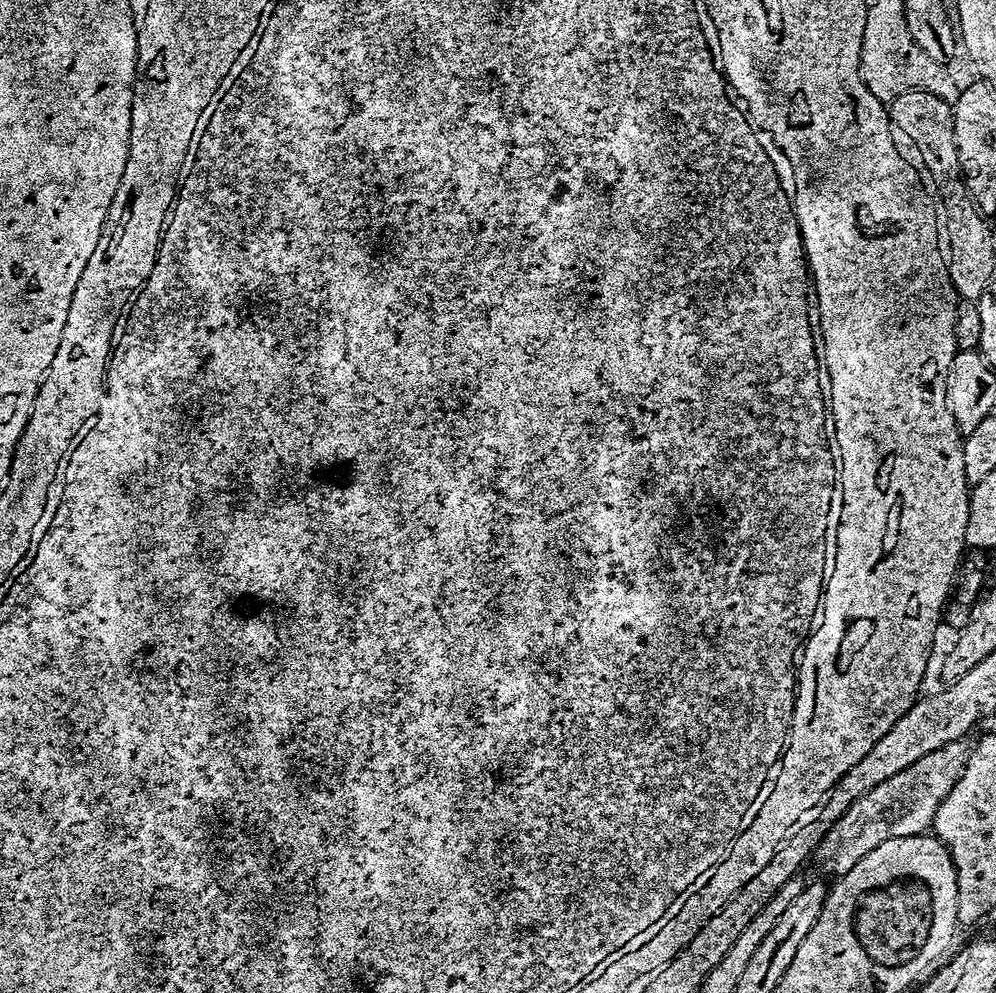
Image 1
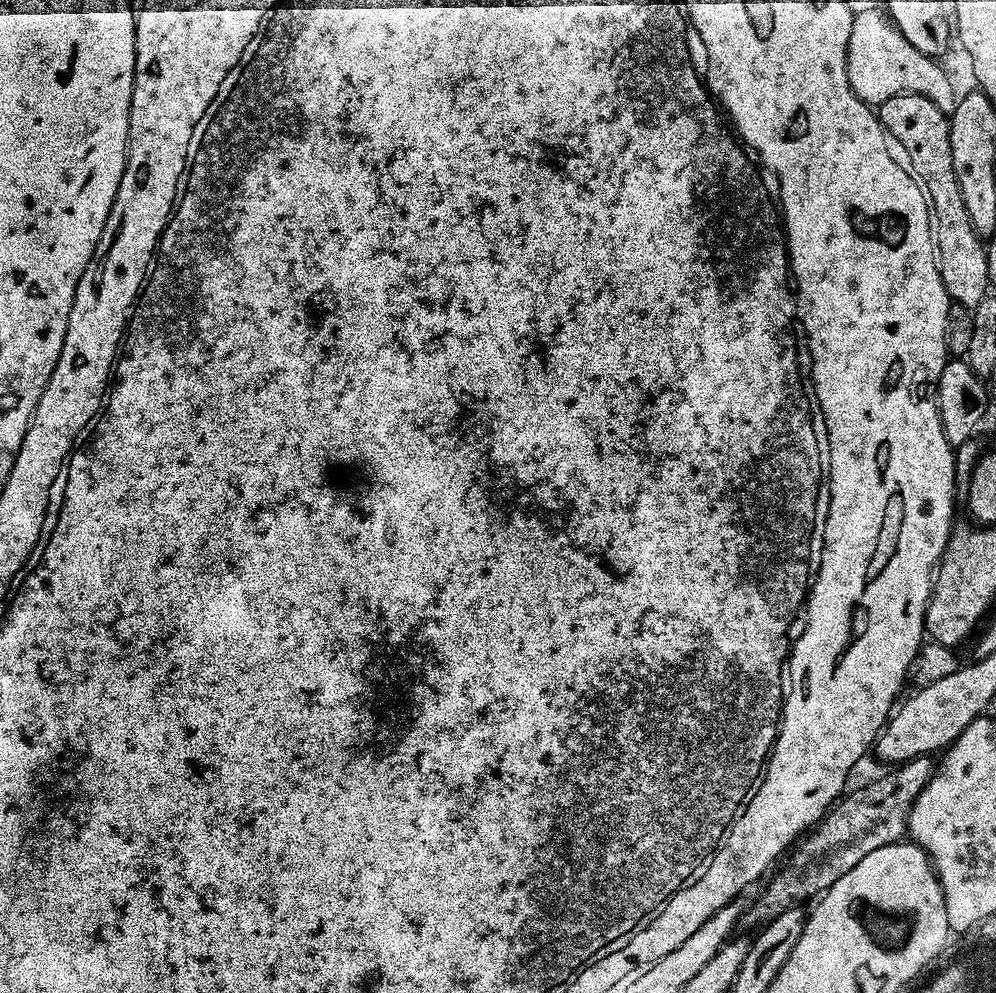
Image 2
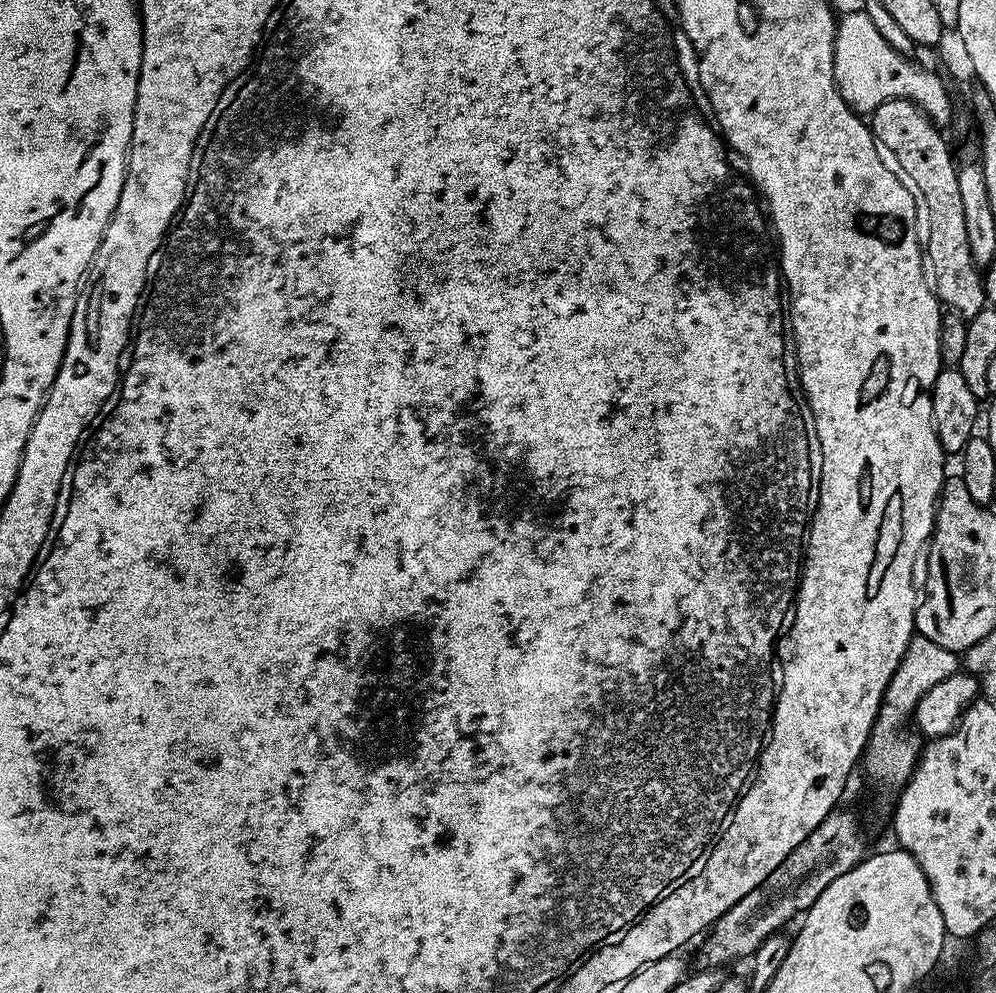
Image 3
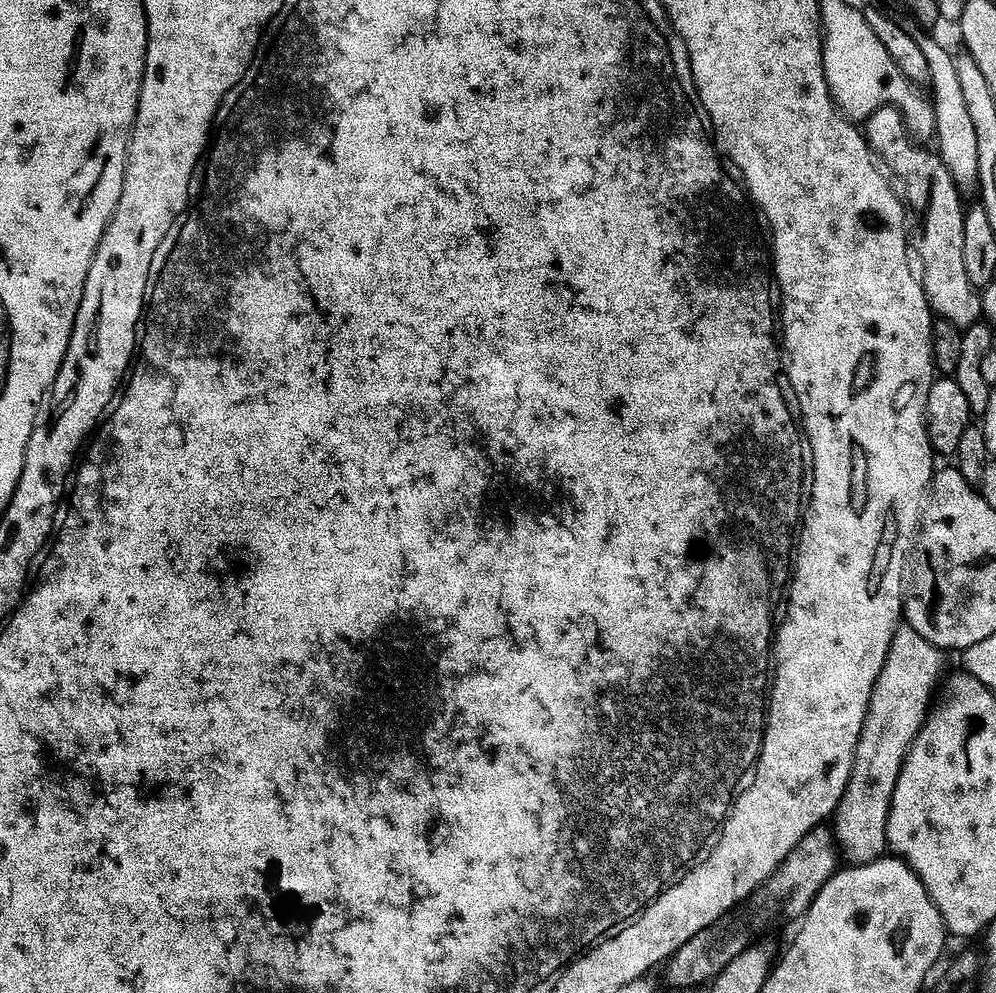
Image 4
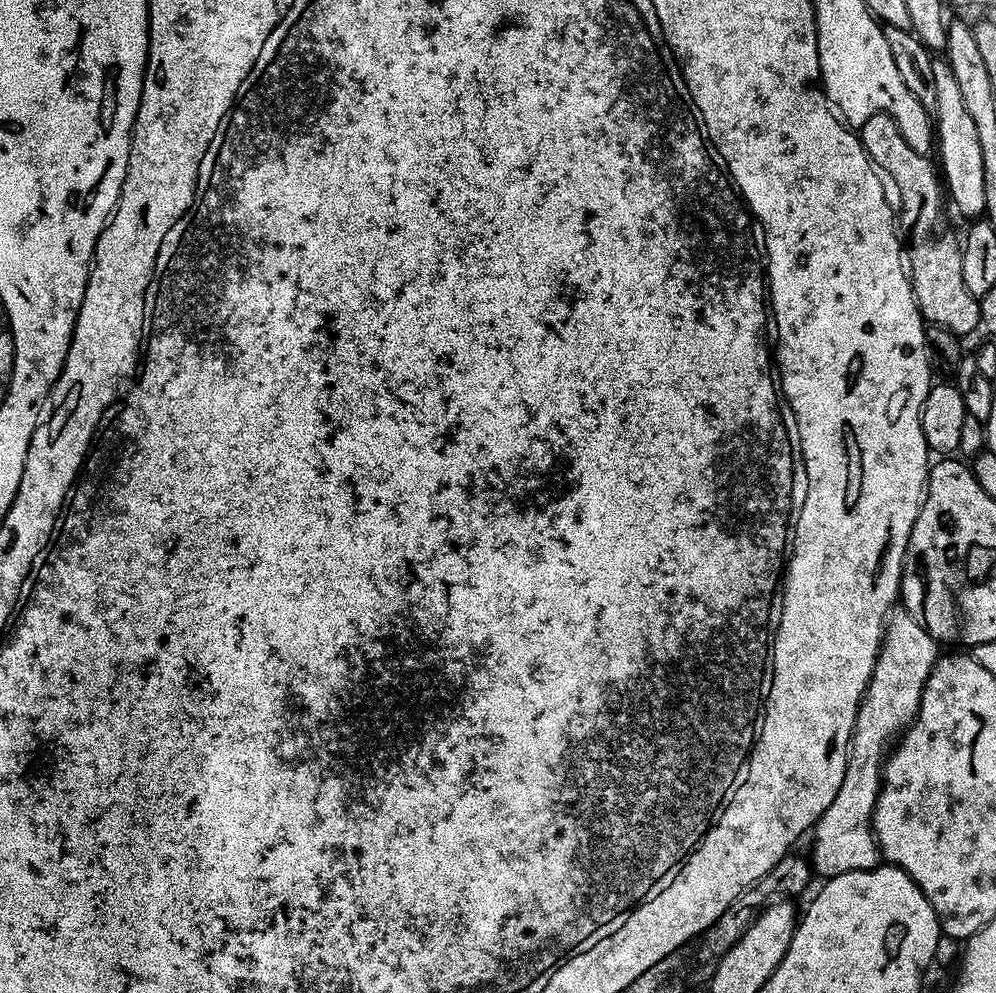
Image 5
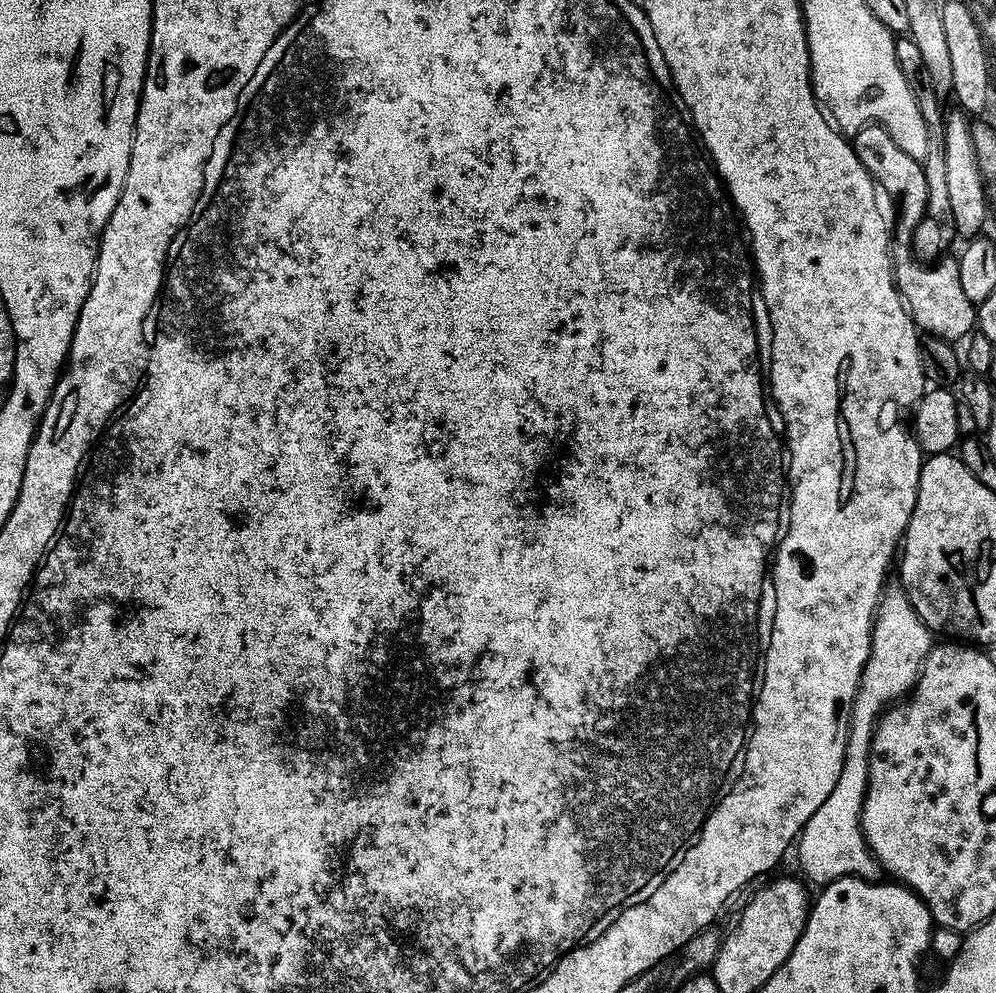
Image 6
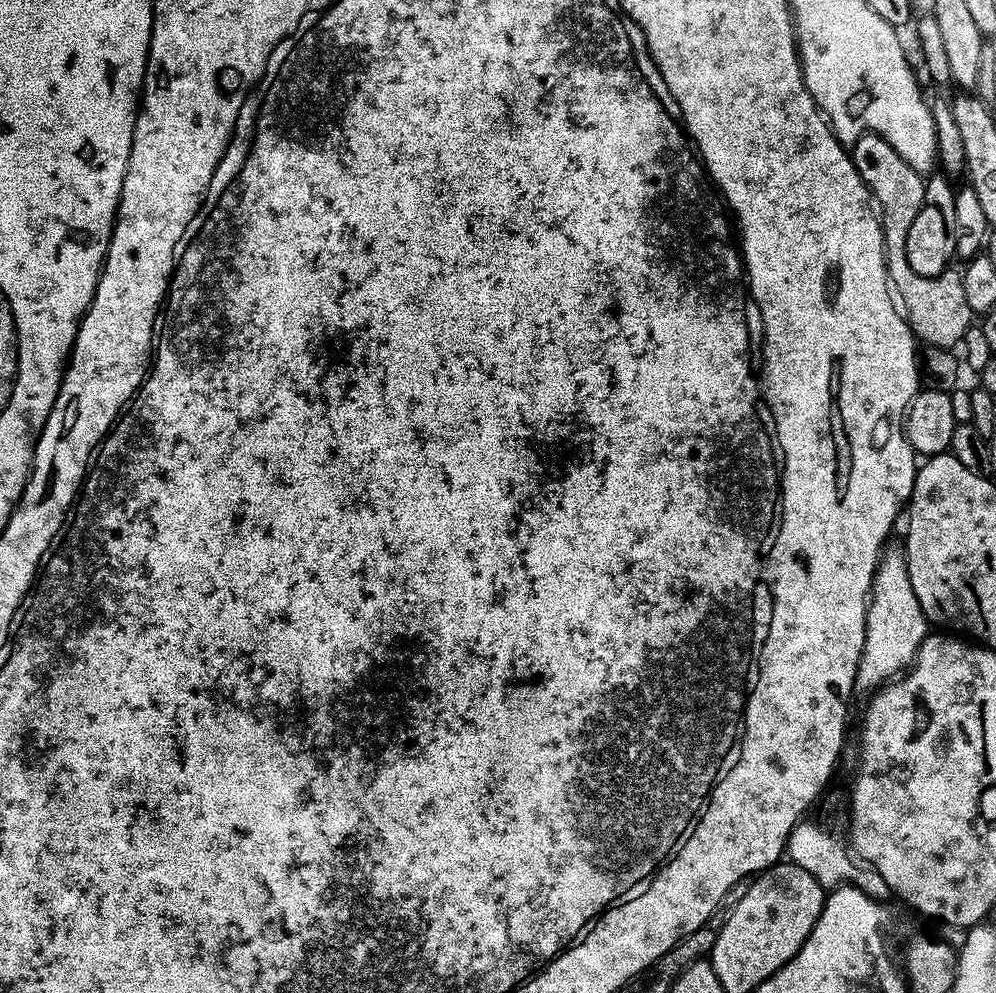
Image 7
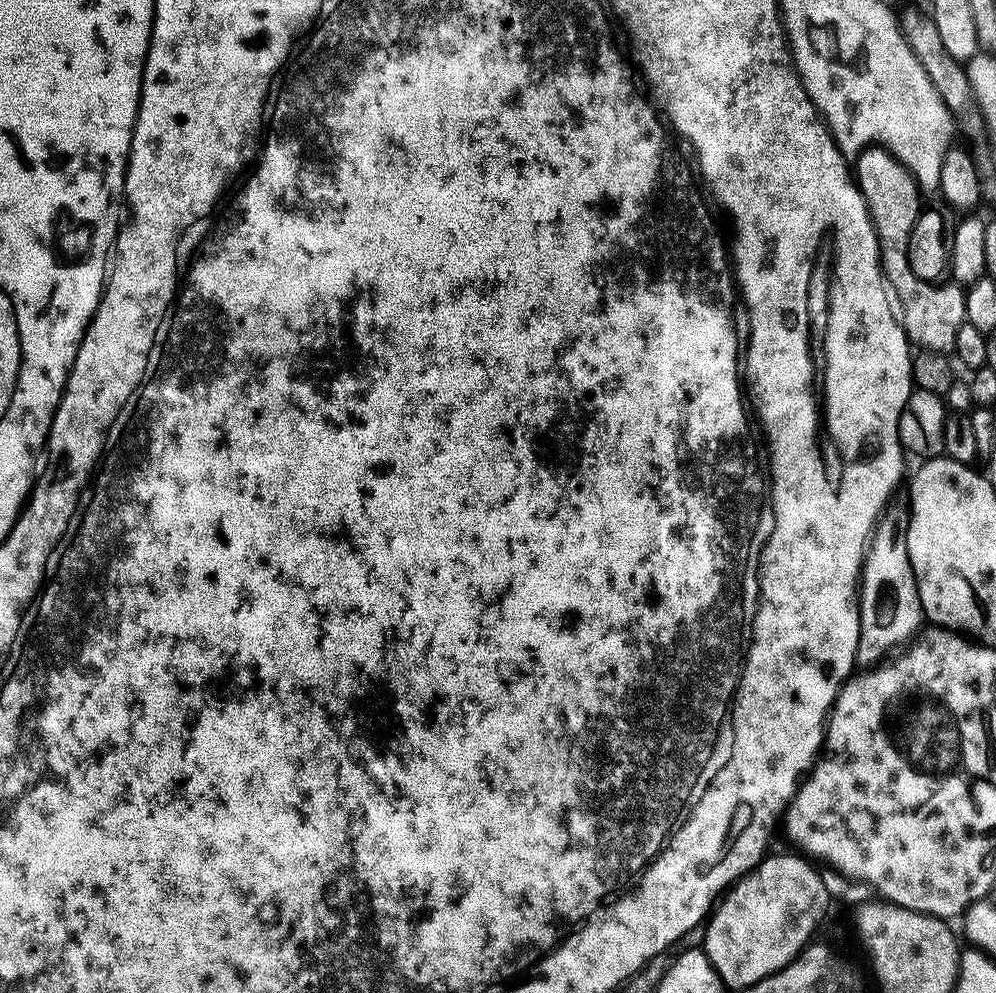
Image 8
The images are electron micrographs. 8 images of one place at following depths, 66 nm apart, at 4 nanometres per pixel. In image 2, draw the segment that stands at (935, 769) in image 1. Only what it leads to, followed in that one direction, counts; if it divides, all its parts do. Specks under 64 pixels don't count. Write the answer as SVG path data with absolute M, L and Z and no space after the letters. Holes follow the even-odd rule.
M931 755L915 756L908 763L888 770L885 776L870 781L865 788L856 788L837 800L824 813L823 820L799 841L791 853L792 861L769 882L760 900L754 901L752 908L750 904L742 917L743 923L763 926L778 914L803 905L803 900L811 901L823 896L830 886L834 886L834 882L838 882L838 878L842 878L842 874L854 870L866 854L874 854L874 850L882 846L903 841L908 830L910 810L918 794L928 785L933 771Z

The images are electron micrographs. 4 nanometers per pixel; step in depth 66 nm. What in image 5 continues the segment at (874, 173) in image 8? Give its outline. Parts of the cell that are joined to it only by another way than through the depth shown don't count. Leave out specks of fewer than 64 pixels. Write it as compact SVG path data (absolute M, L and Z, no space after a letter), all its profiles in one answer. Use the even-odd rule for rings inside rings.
M879 112L866 118L859 125L858 135L873 163L881 170L892 175L894 183L900 187L904 196L920 200L916 208L916 221L912 224L912 289L916 291L916 300L920 304L920 313L928 324L946 328L954 335L967 338L972 331L980 328L980 301L966 290L966 281L962 278L961 241L956 240L952 232L944 232L944 202L946 192L935 163L928 156L918 154L910 142L900 133L896 120L886 112Z

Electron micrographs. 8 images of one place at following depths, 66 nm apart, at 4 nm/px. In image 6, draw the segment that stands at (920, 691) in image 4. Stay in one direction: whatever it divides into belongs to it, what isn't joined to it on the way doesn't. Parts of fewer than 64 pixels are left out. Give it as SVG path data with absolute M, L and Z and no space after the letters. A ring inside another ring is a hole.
M895 587L883 589L874 613L870 654L862 670L852 712L848 715L848 737L842 774L838 774L838 782L834 782L834 790L830 790L826 802L822 802L822 806L818 806L814 814L810 814L810 822L806 822L806 826L800 831L794 848L794 856L796 852L801 870L816 886L832 884L847 876L874 881L879 881L882 876L880 863L868 849L860 821L864 799L868 793L868 756L872 752L872 736L876 733L877 721L885 711L903 701L916 687L924 660L934 646L933 633L914 610L903 587Z

